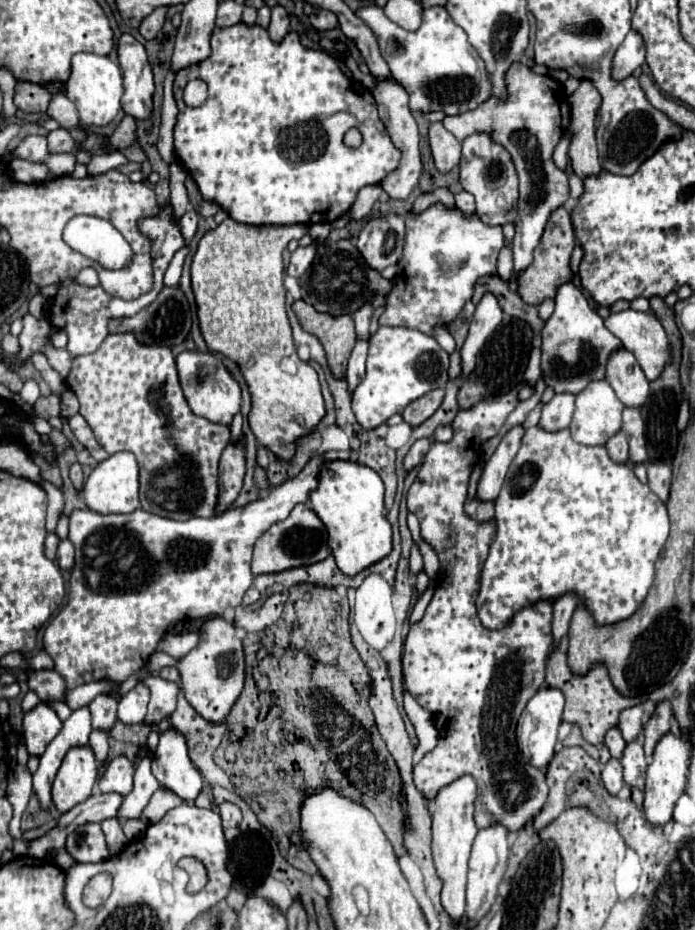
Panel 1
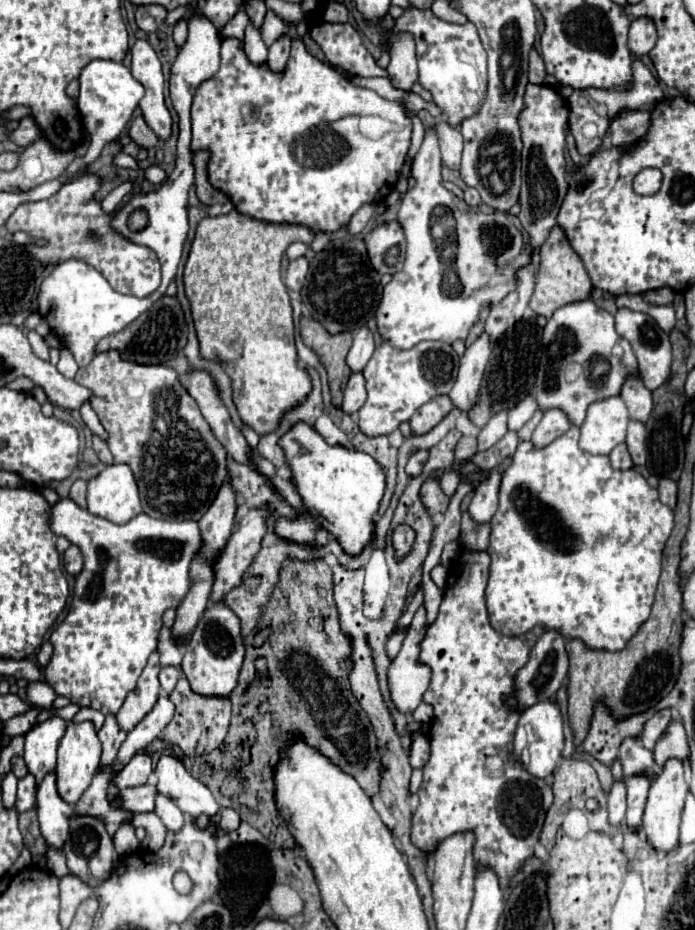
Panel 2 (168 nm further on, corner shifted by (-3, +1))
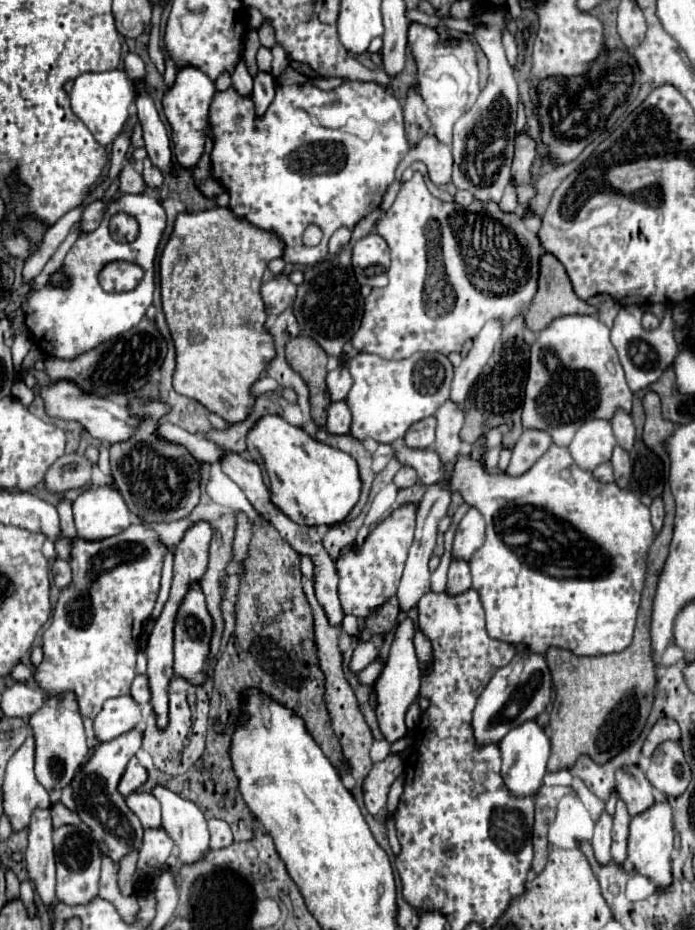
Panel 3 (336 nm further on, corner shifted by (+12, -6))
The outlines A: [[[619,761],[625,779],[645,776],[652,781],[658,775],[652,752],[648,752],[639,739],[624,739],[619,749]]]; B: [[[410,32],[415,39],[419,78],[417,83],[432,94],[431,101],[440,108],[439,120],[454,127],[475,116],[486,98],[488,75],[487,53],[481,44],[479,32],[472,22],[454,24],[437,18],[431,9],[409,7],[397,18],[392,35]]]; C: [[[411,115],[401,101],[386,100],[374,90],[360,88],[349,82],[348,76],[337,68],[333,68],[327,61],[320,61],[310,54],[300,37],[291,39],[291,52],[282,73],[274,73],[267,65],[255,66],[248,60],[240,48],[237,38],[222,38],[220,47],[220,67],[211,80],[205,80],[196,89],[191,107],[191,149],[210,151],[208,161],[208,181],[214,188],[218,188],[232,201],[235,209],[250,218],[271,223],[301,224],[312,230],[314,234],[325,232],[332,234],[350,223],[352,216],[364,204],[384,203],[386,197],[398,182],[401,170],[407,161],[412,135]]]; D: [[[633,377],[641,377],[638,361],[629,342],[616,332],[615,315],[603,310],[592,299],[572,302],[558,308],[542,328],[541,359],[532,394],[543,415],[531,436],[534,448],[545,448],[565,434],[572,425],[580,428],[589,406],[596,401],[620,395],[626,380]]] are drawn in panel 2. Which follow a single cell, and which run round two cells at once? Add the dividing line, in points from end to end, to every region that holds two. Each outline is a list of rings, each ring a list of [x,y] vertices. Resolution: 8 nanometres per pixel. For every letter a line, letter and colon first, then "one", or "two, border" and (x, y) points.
A: one
B: one
C: one
D: two, border (543, 412), (552, 408), (559, 409), (573, 424)

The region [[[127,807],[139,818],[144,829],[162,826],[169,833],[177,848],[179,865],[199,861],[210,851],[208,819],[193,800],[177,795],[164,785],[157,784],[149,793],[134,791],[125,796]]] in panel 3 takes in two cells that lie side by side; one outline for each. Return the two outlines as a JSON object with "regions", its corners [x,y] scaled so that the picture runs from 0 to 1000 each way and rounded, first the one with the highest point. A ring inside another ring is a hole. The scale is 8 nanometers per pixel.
{"regions":[[[[226,843],[216,852],[232,866],[232,888],[237,890],[252,906],[258,930],[276,929],[291,924],[298,915],[302,915],[302,895],[299,881],[289,873],[289,869],[278,863],[278,860],[255,855],[236,844]]],[[[217,852],[187,853],[180,856],[183,868],[200,880],[200,884],[207,891],[232,888],[232,866]]]]}

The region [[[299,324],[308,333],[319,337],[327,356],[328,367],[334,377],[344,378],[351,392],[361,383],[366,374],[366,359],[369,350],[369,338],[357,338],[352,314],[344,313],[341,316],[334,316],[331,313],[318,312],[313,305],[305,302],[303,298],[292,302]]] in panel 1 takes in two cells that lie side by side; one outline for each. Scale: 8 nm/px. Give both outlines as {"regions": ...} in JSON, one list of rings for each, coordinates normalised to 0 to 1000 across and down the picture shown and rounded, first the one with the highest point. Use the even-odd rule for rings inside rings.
{"regions":[[[[436,320],[420,325],[420,334],[439,356],[459,362],[481,405],[495,406],[505,376],[515,365],[506,338],[481,340],[458,335]]],[[[515,363],[508,376],[505,376],[495,408],[499,410],[502,418],[508,422],[514,414],[519,412],[527,402],[527,386],[531,376],[531,363]]]]}

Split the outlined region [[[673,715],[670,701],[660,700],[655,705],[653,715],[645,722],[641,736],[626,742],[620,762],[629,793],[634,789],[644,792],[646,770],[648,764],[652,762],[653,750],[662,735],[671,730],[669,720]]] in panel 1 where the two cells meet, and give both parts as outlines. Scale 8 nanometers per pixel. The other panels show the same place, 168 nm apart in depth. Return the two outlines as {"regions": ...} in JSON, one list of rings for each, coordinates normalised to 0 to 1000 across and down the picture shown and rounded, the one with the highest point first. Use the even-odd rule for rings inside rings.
{"regions":[[[[953,752],[942,758],[940,769],[928,776],[922,791],[927,794],[927,812],[934,820],[938,819],[938,810],[945,798],[965,785],[963,774],[968,769],[964,754]]],[[[924,791],[915,792],[915,796],[901,798],[892,819],[905,853],[912,848],[927,852],[929,828],[934,819],[927,812],[927,794]]]]}

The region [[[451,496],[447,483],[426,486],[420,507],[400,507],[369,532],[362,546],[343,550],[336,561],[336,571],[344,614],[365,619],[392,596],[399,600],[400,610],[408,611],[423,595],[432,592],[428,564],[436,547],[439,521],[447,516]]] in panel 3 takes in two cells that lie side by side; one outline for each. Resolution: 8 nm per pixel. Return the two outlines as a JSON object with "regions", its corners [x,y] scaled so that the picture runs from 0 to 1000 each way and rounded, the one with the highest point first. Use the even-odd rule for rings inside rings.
{"regions":[[[[645,520],[613,523],[613,530],[606,538],[606,543],[599,552],[599,569],[596,582],[588,589],[581,613],[571,633],[570,643],[574,645],[576,656],[587,657],[599,653],[609,640],[622,637],[619,628],[619,612],[616,611],[619,599],[627,588],[630,563],[643,555],[650,530],[646,529]]],[[[591,542],[576,545],[576,547],[565,549],[557,558],[544,562],[537,571],[531,572],[521,587],[501,588],[494,591],[483,603],[483,614],[486,614],[488,645],[495,660],[508,660],[517,667],[525,666],[541,658],[555,644],[570,641],[588,589],[596,582],[600,548],[601,546]]]]}

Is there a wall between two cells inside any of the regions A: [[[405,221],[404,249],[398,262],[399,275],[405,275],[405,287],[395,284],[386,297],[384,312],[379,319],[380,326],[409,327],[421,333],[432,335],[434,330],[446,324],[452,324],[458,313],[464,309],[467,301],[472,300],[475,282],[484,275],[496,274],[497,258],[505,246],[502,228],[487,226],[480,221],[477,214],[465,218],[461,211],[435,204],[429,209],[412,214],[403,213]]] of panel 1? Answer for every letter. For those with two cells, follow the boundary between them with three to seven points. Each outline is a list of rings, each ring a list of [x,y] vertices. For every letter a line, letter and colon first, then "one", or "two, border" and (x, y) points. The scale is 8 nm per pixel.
A: one

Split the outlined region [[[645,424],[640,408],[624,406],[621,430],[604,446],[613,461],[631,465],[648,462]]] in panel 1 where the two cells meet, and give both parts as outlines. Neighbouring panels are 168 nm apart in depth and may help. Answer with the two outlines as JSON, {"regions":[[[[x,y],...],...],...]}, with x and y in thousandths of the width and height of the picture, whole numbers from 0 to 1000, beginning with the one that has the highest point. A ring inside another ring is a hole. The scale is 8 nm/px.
{"regions":[[[[898,437],[894,462],[899,463],[904,470],[905,498],[908,500],[927,499],[934,495],[928,456],[921,439]]],[[[892,462],[878,470],[869,480],[873,482],[876,491],[888,498],[905,498],[904,470],[899,463]]]]}

